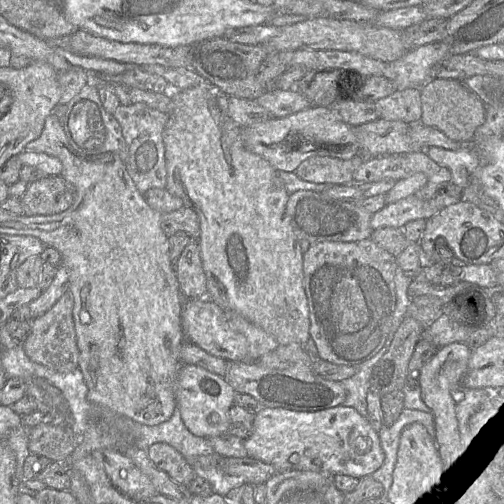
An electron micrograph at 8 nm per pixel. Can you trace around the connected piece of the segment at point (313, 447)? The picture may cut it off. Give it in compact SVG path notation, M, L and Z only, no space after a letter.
M338 405L314 412L302 412L284 408L262 408L255 414L251 434L244 440L247 456L271 465L276 473L288 471L329 472L362 479L371 476L385 460L379 433L368 419L352 407Z

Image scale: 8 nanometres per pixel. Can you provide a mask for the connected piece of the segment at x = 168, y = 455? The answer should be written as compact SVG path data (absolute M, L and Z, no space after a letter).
M154 443L147 449L147 455L157 468L179 484L188 485L196 477L182 454L169 444Z

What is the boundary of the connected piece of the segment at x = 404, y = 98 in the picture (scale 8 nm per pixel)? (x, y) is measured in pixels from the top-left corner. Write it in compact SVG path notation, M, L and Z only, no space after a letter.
M419 88L395 90L375 102L378 118L402 121L413 125L420 122L422 108Z

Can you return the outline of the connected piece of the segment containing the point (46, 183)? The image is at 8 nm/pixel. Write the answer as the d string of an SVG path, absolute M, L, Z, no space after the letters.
M44 175L29 184L21 197L24 215L53 215L66 210L74 200L74 191L61 175Z

